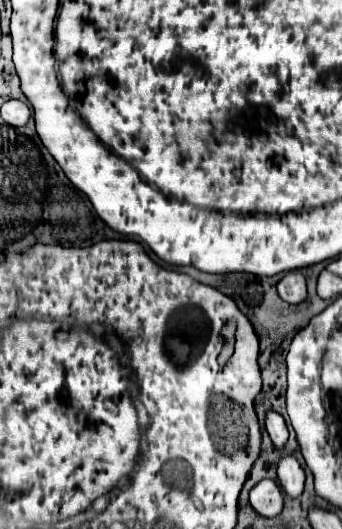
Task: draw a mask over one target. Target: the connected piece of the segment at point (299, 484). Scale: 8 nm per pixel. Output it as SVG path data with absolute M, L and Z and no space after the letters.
M283 457L279 461L279 467L277 467L277 475L279 475L279 483L283 487L283 491L289 495L289 497L299 497L303 493L303 487L305 487L305 473L303 473L303 467L297 463L295 457Z

